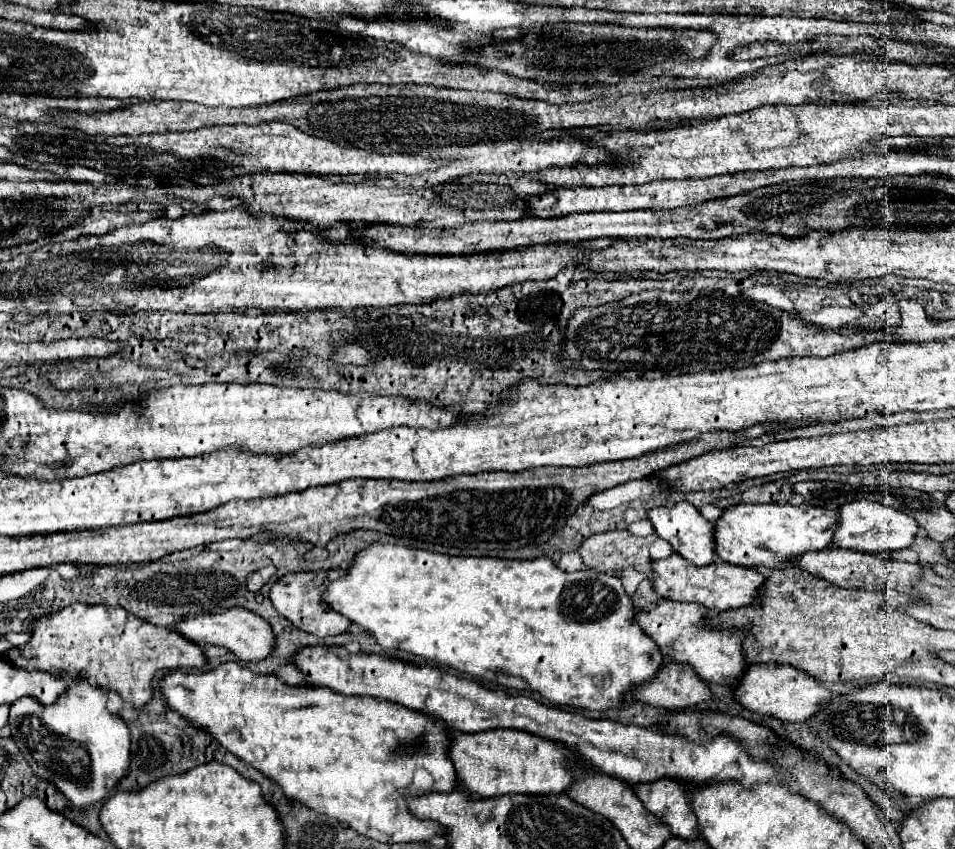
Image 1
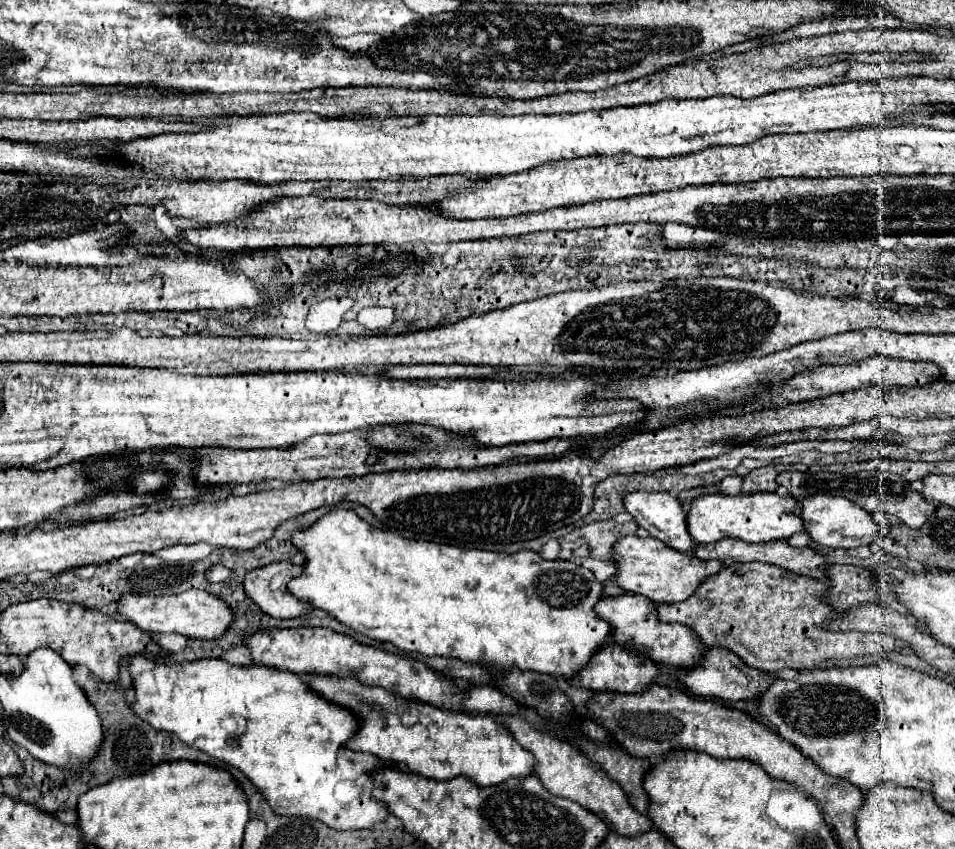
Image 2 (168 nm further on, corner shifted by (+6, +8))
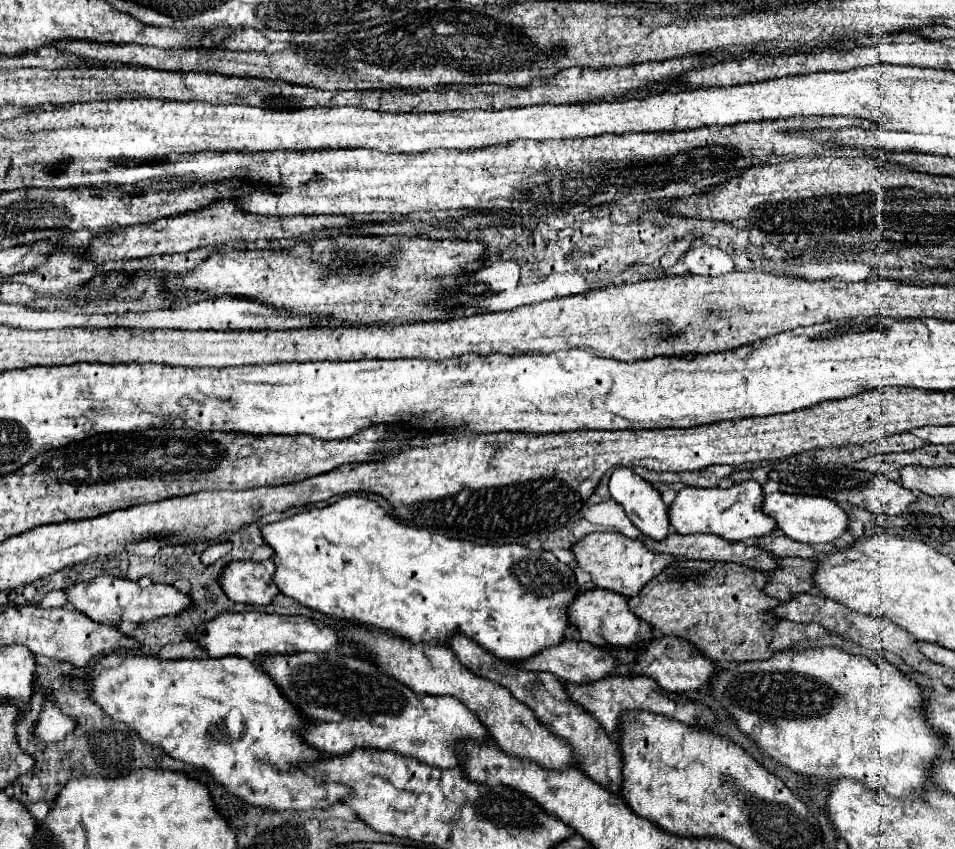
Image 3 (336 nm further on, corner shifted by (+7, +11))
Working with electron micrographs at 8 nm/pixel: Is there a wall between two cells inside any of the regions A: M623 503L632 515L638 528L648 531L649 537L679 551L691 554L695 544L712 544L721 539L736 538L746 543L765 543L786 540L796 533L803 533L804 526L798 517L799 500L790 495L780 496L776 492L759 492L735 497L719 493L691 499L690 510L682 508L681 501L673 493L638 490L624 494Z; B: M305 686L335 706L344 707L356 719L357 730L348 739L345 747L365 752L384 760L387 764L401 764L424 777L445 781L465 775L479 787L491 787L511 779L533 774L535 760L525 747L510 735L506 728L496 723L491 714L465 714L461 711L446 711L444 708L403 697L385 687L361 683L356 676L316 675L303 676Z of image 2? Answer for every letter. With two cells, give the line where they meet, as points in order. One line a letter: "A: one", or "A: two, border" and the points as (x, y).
A: two, border (687, 512), (685, 514), (685, 526), (689, 536), (695, 543)
B: one

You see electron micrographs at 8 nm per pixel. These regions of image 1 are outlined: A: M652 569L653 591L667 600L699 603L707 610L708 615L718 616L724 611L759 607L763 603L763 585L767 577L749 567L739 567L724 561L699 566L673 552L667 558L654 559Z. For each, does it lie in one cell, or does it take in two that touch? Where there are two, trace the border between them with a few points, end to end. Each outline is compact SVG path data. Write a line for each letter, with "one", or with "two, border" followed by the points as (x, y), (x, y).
A: one

